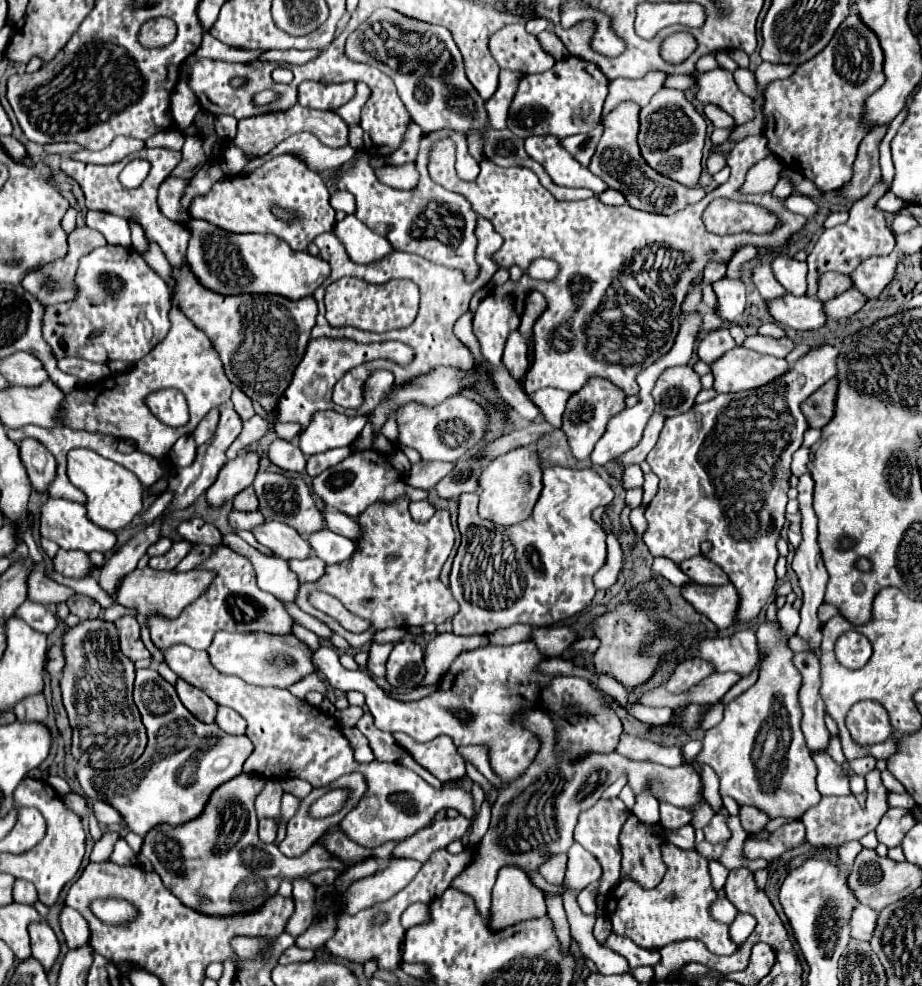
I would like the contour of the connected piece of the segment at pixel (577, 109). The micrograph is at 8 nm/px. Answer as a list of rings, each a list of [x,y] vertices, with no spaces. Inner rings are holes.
[[[566,57],[546,73],[522,77],[518,93],[510,105],[508,129],[522,139],[530,135],[554,135],[562,139],[568,135],[586,133],[600,119],[606,91],[608,79],[596,65],[580,57]]]

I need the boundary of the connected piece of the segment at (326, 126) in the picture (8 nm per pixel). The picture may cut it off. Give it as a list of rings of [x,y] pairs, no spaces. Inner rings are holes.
[[[294,105],[288,111],[274,111],[274,113],[264,113],[264,115],[256,115],[256,117],[248,117],[238,121],[238,133],[232,143],[236,147],[240,147],[248,159],[252,159],[254,155],[260,157],[264,153],[268,153],[270,149],[274,149],[282,139],[300,133],[300,131],[308,131],[314,133],[320,143],[324,143],[326,147],[346,147],[348,145],[349,127],[342,119],[331,111],[312,111],[308,107],[302,105]]]

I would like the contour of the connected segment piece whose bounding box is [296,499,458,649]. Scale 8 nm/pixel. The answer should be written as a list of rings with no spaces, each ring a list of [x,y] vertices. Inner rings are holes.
[[[398,499],[394,507],[374,503],[370,511],[358,517],[364,537],[358,541],[358,551],[346,563],[328,565],[326,575],[318,583],[302,583],[298,593],[298,607],[316,619],[324,621],[334,633],[342,635],[354,649],[372,641],[376,631],[386,627],[422,627],[424,623],[444,623],[458,613],[458,603],[450,589],[438,579],[444,561],[454,547],[454,531],[448,511],[436,511],[428,523],[416,523],[408,513],[408,499]],[[310,591],[326,591],[342,601],[342,605],[356,617],[372,621],[372,629],[362,635],[352,635],[338,621],[314,609],[308,603]]]

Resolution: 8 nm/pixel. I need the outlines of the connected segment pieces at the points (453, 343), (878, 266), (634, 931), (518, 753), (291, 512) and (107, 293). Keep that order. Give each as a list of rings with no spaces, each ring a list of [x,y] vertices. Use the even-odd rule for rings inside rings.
[[[484,217],[478,219],[478,227],[476,227],[476,237],[478,237],[478,249],[476,249],[476,263],[480,267],[480,273],[478,277],[472,281],[472,283],[466,283],[464,279],[464,273],[460,269],[448,269],[448,267],[442,267],[442,265],[436,265],[436,263],[430,263],[418,255],[412,255],[412,253],[398,253],[394,251],[392,255],[384,257],[382,261],[376,261],[376,263],[370,263],[370,267],[358,267],[356,263],[350,263],[350,257],[346,255],[346,251],[342,251],[342,243],[338,243],[338,239],[334,239],[334,233],[322,233],[314,239],[314,243],[318,245],[320,249],[320,257],[324,261],[328,261],[332,265],[332,275],[316,290],[314,293],[314,299],[318,301],[318,323],[312,331],[312,337],[314,339],[320,339],[320,337],[330,337],[330,339],[360,339],[360,343],[370,343],[370,339],[398,339],[406,345],[410,345],[414,351],[416,351],[416,357],[410,365],[406,367],[400,367],[396,363],[390,363],[390,361],[370,361],[370,363],[364,363],[356,369],[352,369],[350,373],[344,375],[344,379],[338,381],[338,385],[334,387],[334,403],[336,405],[342,405],[342,407],[360,407],[362,401],[364,401],[364,383],[366,379],[370,377],[370,373],[374,369],[388,369],[394,373],[396,377],[396,385],[400,387],[402,383],[408,383],[412,381],[414,377],[420,377],[420,375],[426,375],[430,371],[434,371],[436,367],[454,367],[454,369],[460,369],[460,371],[468,371],[472,365],[474,365],[474,359],[470,357],[470,351],[468,347],[454,335],[454,323],[458,321],[458,317],[462,313],[468,311],[468,303],[470,303],[470,295],[474,295],[474,291],[478,291],[478,287],[486,285],[492,275],[498,271],[498,263],[492,259],[492,255],[502,247],[502,237],[500,233],[494,231],[492,223]],[[340,277],[359,277],[372,284],[381,284],[390,279],[398,279],[398,277],[406,277],[406,279],[412,279],[414,283],[418,283],[420,287],[420,293],[422,293],[422,301],[420,301],[420,313],[416,317],[416,321],[404,329],[394,329],[392,333],[360,333],[360,331],[354,331],[352,327],[340,327],[340,329],[332,329],[328,321],[326,320],[326,309],[322,302],[324,302],[324,295],[326,288],[334,281],[340,279]]]
[[[874,257],[866,259],[866,263],[860,263],[856,271],[850,273],[854,287],[862,291],[868,299],[874,299],[882,293],[882,289],[894,279],[894,271],[900,257]]]
[[[662,843],[662,857],[664,857],[664,863],[668,865],[668,871],[666,871],[666,875],[664,875],[664,879],[658,887],[642,889],[636,881],[622,879],[618,883],[618,887],[614,887],[614,891],[608,895],[606,915],[610,917],[612,931],[632,939],[636,945],[646,947],[646,949],[662,949],[662,947],[666,947],[670,943],[676,943],[676,941],[698,939],[714,955],[732,955],[732,953],[736,953],[738,945],[730,939],[728,925],[718,923],[710,915],[710,905],[718,899],[718,891],[712,887],[712,879],[710,879],[710,873],[708,873],[708,861],[698,851],[684,851],[684,849],[680,849],[672,843]]]
[[[488,643],[486,647],[478,647],[474,651],[466,651],[466,653],[460,653],[454,663],[450,665],[450,669],[444,673],[444,677],[440,679],[438,687],[434,693],[430,693],[428,697],[422,697],[418,701],[412,701],[412,703],[402,703],[402,701],[394,701],[390,697],[386,697],[386,693],[362,671],[348,671],[340,665],[338,661],[338,653],[334,649],[328,649],[328,647],[320,647],[316,653],[314,653],[314,667],[320,675],[324,675],[324,679],[334,687],[334,689],[340,689],[340,691],[360,691],[366,695],[366,705],[370,709],[370,713],[374,715],[374,723],[378,729],[382,731],[388,731],[388,733],[396,733],[396,731],[402,731],[406,735],[410,735],[414,741],[430,741],[432,737],[438,737],[438,735],[450,735],[454,739],[454,745],[460,747],[460,745],[486,745],[488,747],[488,759],[490,759],[490,767],[494,771],[494,775],[502,781],[502,783],[512,783],[516,781],[518,777],[522,777],[526,773],[526,769],[530,767],[530,763],[534,761],[538,749],[540,749],[540,739],[528,731],[524,725],[522,725],[522,711],[532,711],[536,707],[540,707],[538,703],[538,695],[540,691],[552,681],[552,675],[542,675],[538,671],[538,665],[542,661],[546,661],[550,657],[546,657],[544,653],[538,651],[536,643],[516,643],[516,645],[494,645],[494,643]],[[458,713],[468,713],[468,721],[460,721],[458,719]]]
[[[264,471],[258,473],[254,483],[252,483],[258,501],[260,501],[260,511],[262,515],[266,515],[266,519],[274,519],[274,521],[282,521],[288,523],[290,527],[298,529],[298,533],[302,537],[308,537],[316,531],[326,529],[326,521],[322,511],[316,507],[316,501],[312,497],[312,489],[308,487],[308,483],[302,477],[286,477],[282,473],[272,473],[272,471]]]
[[[106,245],[92,255],[84,255],[76,283],[78,299],[74,303],[46,307],[42,333],[56,359],[70,355],[94,363],[110,363],[114,359],[136,363],[168,335],[172,289],[132,247]]]

